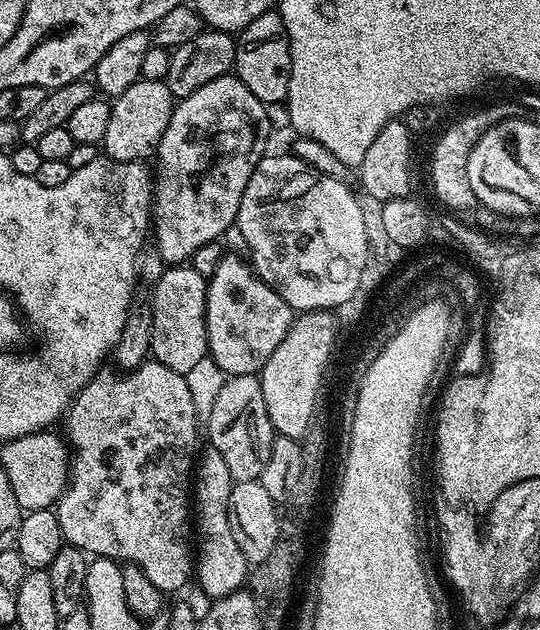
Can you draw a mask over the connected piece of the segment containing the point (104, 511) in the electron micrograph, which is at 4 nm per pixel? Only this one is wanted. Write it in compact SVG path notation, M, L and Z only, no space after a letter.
M155 359L146 360L132 372L118 375L120 377L104 376L93 377L91 383L76 396L63 418L62 426L64 425L65 429L63 432L70 446L70 472L68 487L56 502L54 512L67 544L83 549L85 554L93 558L108 557L117 563L136 564L145 572L146 578L150 579L164 595L170 595L178 592L188 580L192 581L194 577L194 542L190 536L190 494L193 492L194 458L198 453L198 446L196 447L198 418L194 411L194 398L190 396L188 378L178 371L170 371L170 367Z

